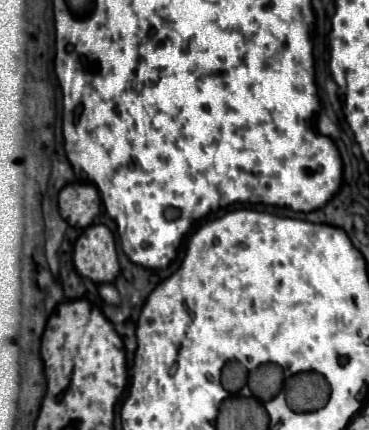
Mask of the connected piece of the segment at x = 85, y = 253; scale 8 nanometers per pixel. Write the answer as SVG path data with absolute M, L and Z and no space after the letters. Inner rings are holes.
M103 224L87 226L75 242L75 268L93 282L111 282L119 274L117 248L111 230Z

